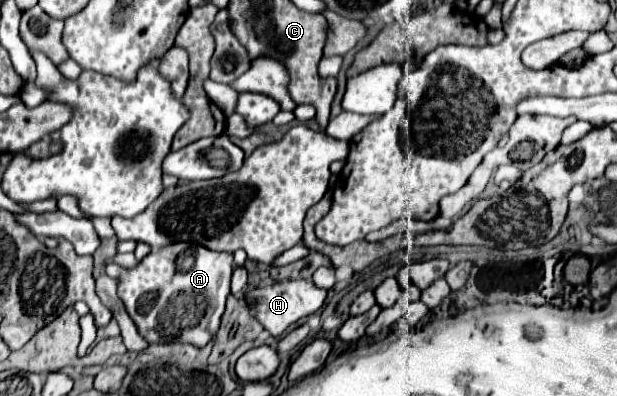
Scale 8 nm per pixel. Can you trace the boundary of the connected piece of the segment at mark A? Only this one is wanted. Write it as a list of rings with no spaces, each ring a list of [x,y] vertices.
[[[174,243],[152,251],[132,271],[120,265],[108,265],[106,275],[120,281],[118,295],[140,335],[150,343],[182,341],[204,347],[218,331],[224,303],[230,295],[232,255],[216,253],[200,245],[188,247],[186,243]]]

